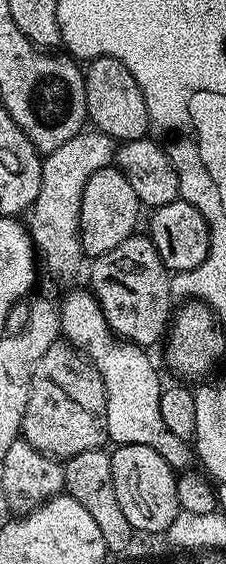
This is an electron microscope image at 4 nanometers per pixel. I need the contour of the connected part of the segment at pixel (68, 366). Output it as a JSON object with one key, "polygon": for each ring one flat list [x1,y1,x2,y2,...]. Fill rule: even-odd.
{"polygon":[[56,343,41,355,41,363,33,371,29,403,25,403,21,437,46,457,56,459,81,455,81,451,101,449,108,444,103,376,78,348]]}

